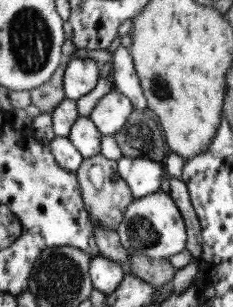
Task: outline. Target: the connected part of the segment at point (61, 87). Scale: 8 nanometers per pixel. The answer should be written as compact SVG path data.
M66 56L61 63L61 67L54 72L50 81L33 89L31 92L33 105L38 107L43 114L51 114L55 107L58 107L67 98L65 92L65 71L70 60L70 56Z

